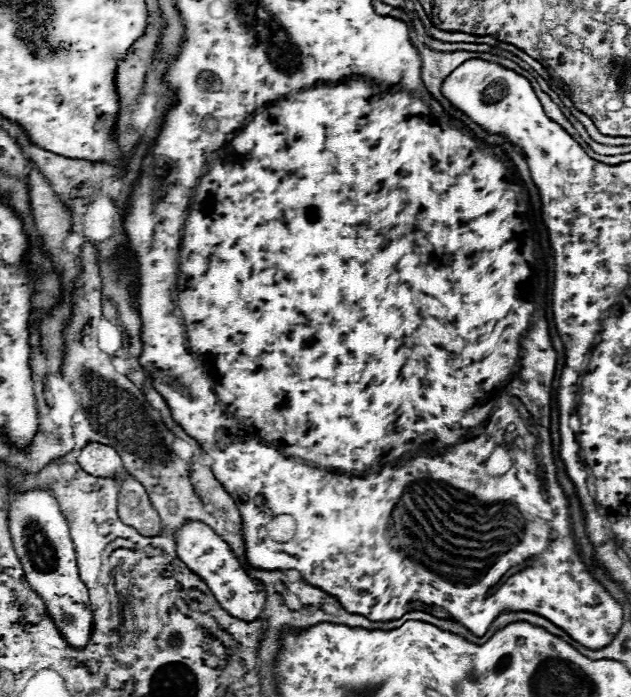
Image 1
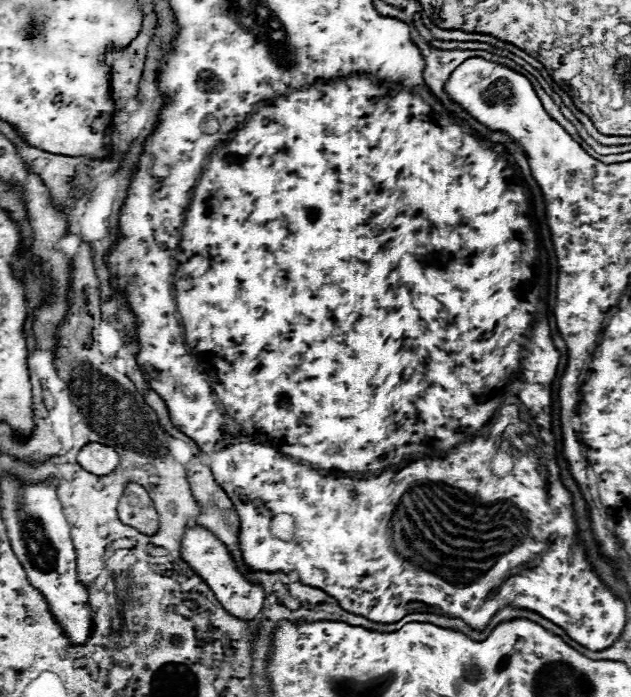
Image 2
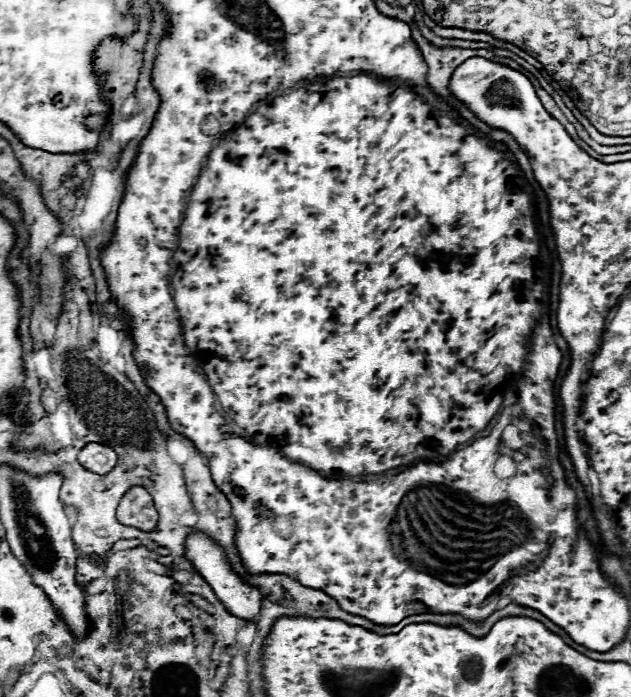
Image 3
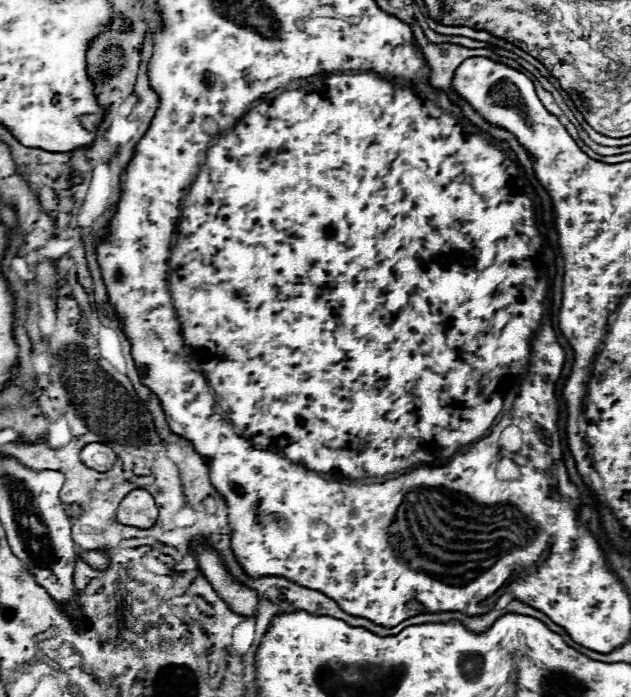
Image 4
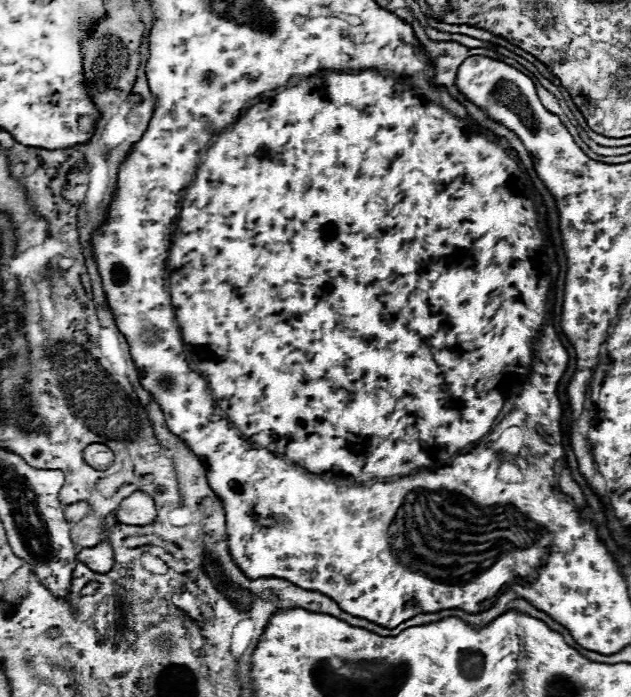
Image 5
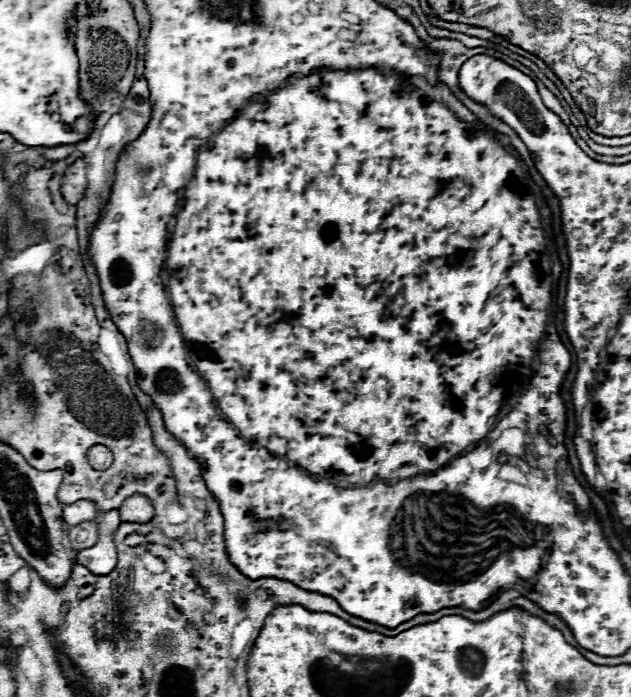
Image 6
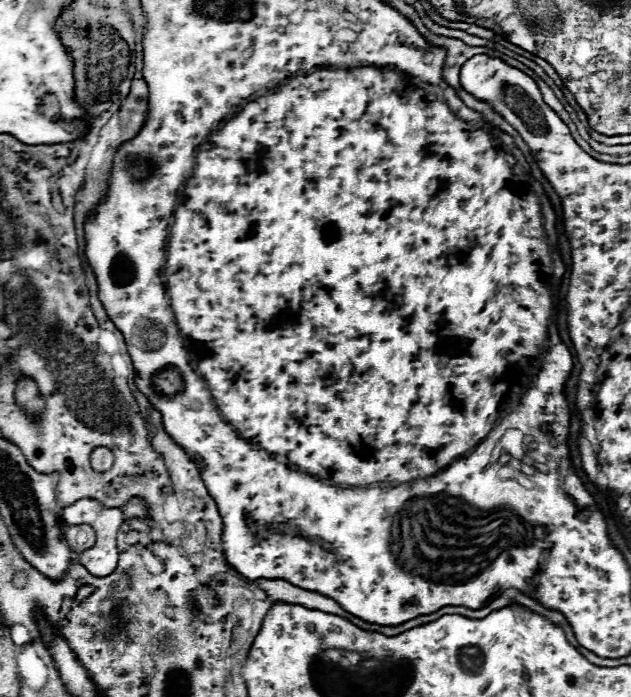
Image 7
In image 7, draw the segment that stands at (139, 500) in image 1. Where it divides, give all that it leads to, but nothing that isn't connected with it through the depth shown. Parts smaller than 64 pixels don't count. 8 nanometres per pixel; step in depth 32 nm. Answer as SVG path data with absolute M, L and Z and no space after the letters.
M132 500L130 504L126 504L124 508L122 508L122 512L124 512L124 516L126 518L140 518L140 516L148 516L148 510L146 510L146 506L144 504L140 504L138 500Z

